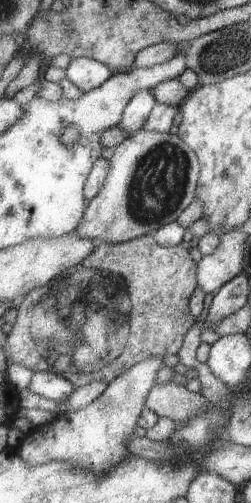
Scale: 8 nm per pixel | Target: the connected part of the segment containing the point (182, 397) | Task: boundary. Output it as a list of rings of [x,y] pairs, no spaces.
[[[173,381],[166,384],[157,382],[150,389],[145,406],[159,417],[170,417],[177,425],[183,425],[189,421],[190,415],[204,411],[206,401],[200,392],[188,391]]]

